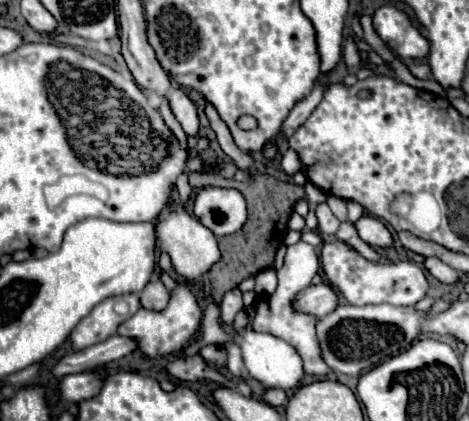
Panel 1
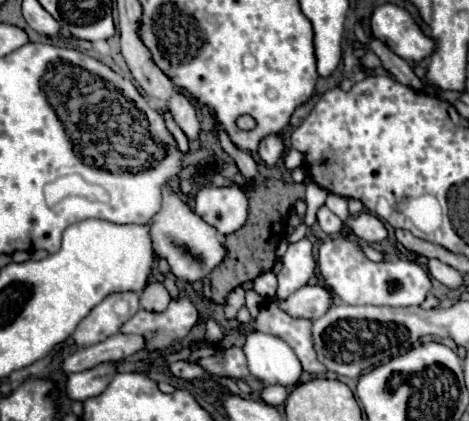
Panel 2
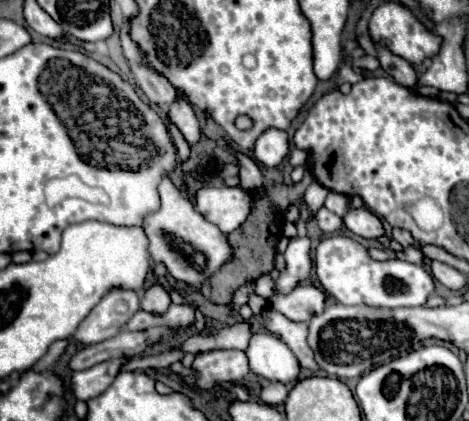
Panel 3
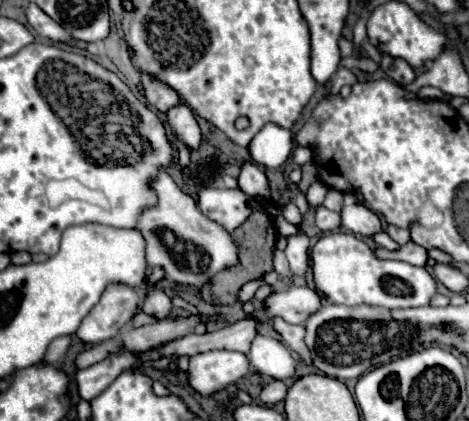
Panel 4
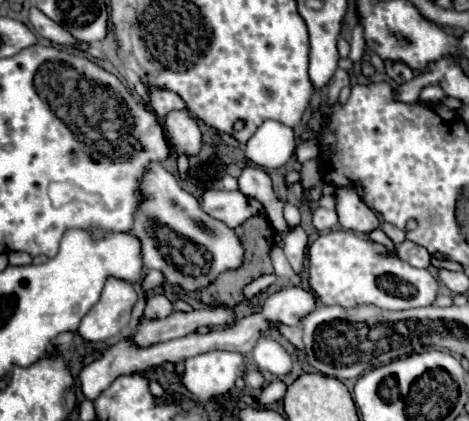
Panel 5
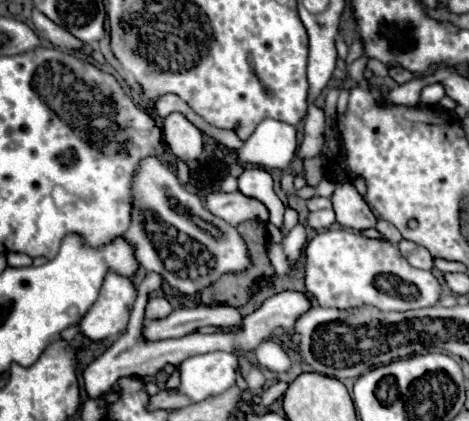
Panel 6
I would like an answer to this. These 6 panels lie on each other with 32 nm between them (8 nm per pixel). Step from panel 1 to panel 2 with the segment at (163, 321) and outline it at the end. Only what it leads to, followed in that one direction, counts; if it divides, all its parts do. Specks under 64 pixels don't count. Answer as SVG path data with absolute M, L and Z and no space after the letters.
M178 292L178 298L174 298L162 314L138 310L122 324L120 332L140 334L148 352L164 352L188 336L188 332L198 324L198 316L200 312L190 296L186 292Z

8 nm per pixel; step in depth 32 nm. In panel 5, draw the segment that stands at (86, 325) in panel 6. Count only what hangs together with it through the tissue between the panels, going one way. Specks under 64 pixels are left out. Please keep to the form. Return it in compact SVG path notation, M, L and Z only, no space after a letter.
M108 280L108 284L104 286L104 292L100 296L100 300L94 304L94 308L84 316L84 320L80 322L78 334L88 340L88 342L104 342L108 338L118 336L130 320L130 312L134 308L138 300L138 294L134 290L132 284L124 284L124 280Z

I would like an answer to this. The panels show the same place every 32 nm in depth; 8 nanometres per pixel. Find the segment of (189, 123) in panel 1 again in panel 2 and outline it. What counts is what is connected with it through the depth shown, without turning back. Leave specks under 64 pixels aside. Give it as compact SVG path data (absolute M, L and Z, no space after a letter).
M174 92L170 96L170 100L168 100L168 110L172 112L174 120L180 124L180 128L184 130L184 134L190 140L196 140L198 132L200 132L200 122L198 122L196 108L190 102L190 98L184 92Z

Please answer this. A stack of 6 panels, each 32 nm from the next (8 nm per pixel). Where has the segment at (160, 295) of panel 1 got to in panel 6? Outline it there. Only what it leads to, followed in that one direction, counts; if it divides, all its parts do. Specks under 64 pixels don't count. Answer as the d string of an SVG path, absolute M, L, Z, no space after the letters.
M150 298L148 300L148 306L146 306L146 320L158 320L158 318L164 318L172 312L174 308L170 306L170 302L166 298Z

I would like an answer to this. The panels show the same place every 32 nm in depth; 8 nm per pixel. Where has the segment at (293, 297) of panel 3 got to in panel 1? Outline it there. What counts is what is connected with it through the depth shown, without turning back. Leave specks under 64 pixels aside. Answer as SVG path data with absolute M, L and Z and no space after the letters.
M318 284L296 296L296 308L300 308L300 312L312 312L314 316L322 318L336 310L338 298L338 292L330 284Z

